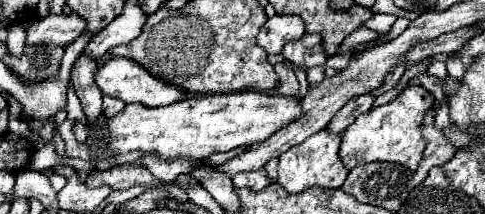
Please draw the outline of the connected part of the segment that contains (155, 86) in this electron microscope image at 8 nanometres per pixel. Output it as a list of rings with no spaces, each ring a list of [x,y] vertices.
[[[124,57],[110,59],[104,67],[98,67],[96,83],[104,95],[118,97],[124,103],[142,103],[146,107],[170,105],[170,103],[182,101],[186,97],[186,91],[182,91],[180,87],[174,87],[172,83],[162,83],[162,79],[150,75],[150,71],[140,67],[140,63],[134,63],[134,59],[124,59]]]

